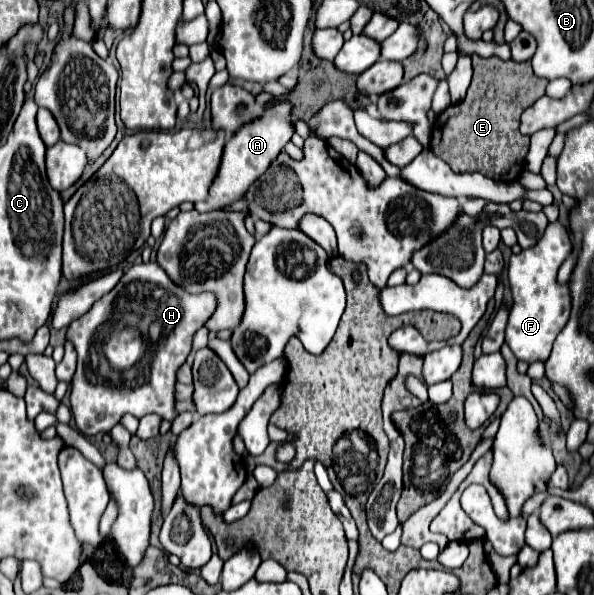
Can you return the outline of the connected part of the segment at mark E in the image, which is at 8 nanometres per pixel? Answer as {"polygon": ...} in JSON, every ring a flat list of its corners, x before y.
{"polygon":[[476,54,471,56,473,66,473,76,470,84,470,90,464,98,464,102,458,102,450,106,444,114,436,118,436,128,432,132,430,148,432,152,442,158,454,172,480,172,486,178,492,178,496,182,516,182,524,170,526,154,530,148,530,138,518,132,520,126,520,116,522,112,534,104,544,92,548,80,538,78,534,74,530,61,520,63,506,63,497,56,482,58]]}

